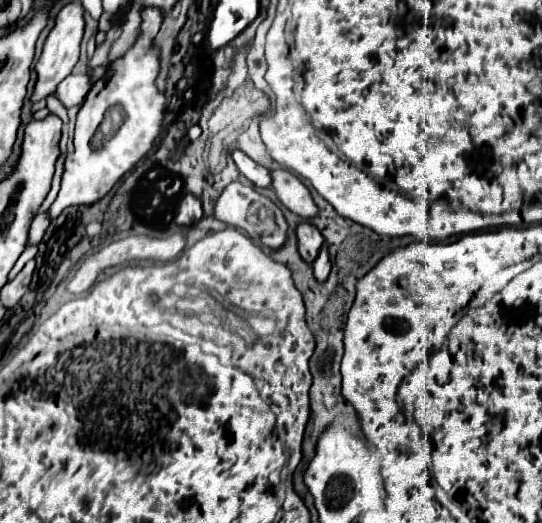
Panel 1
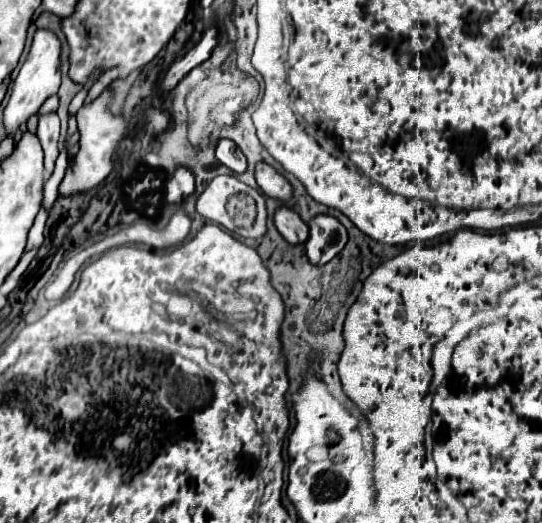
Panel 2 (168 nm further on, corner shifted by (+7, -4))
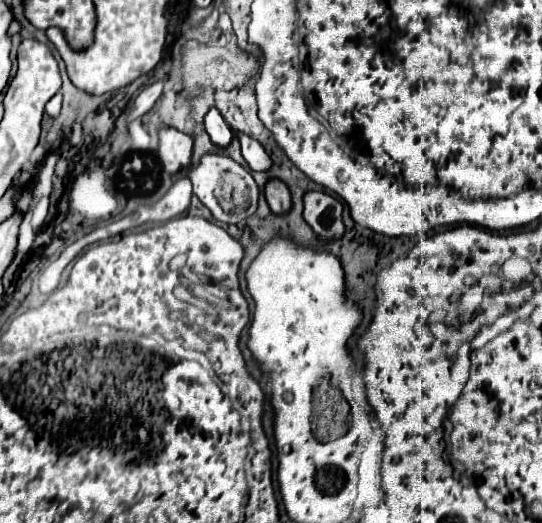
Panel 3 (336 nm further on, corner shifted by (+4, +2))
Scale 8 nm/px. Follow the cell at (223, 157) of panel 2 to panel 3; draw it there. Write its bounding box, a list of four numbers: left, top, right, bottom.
[203,107,233,147]

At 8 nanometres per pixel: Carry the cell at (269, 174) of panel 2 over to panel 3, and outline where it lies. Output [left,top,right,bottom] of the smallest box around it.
[233,131,271,171]

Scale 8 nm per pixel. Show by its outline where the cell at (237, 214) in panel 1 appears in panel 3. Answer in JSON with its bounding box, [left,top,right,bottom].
[187,153,259,223]

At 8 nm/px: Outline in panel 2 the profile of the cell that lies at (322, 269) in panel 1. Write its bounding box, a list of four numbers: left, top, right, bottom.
[306,215,348,265]

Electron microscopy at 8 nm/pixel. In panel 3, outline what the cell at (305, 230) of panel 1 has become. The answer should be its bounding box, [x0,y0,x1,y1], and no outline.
[263,179,291,213]

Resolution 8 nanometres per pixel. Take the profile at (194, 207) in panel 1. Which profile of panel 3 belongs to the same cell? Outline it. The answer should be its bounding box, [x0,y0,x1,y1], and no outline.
[157,125,193,173]

